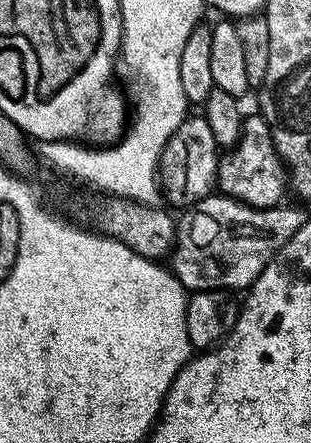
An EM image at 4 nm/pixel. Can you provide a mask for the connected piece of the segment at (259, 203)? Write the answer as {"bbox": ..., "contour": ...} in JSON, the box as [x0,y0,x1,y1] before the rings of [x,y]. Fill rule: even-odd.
{"bbox":[217,114,288,208],"contour":[[[260,114],[242,121],[242,137],[218,162],[217,191],[233,200],[243,200],[253,208],[277,208],[288,192],[286,163],[278,157],[268,122]]]}

